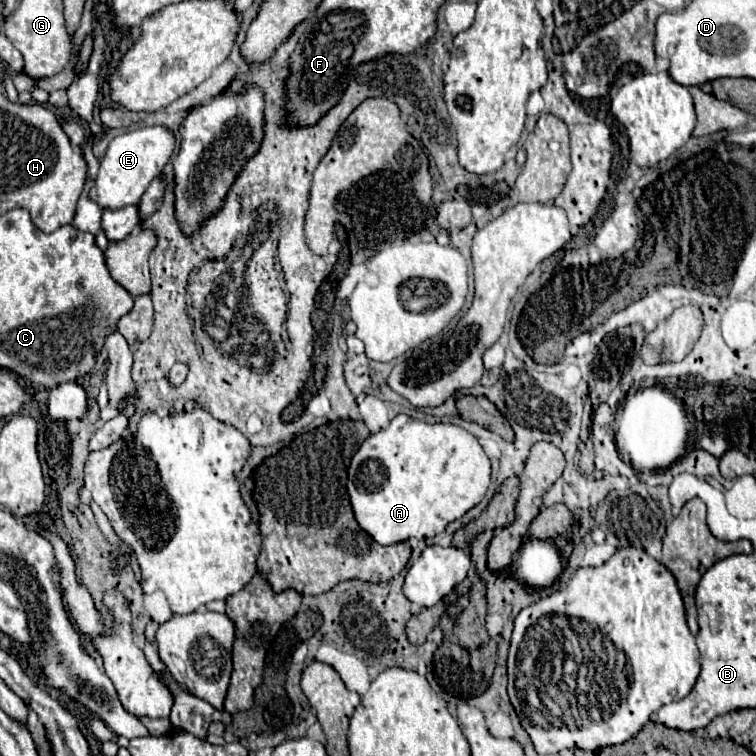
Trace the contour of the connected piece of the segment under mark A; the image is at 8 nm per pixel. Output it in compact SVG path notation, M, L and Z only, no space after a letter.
M398 414L388 428L364 440L352 456L348 468L348 494L354 516L378 544L396 544L414 536L434 538L450 522L462 518L470 508L482 502L490 484L490 460L476 436L454 424L426 424Z

